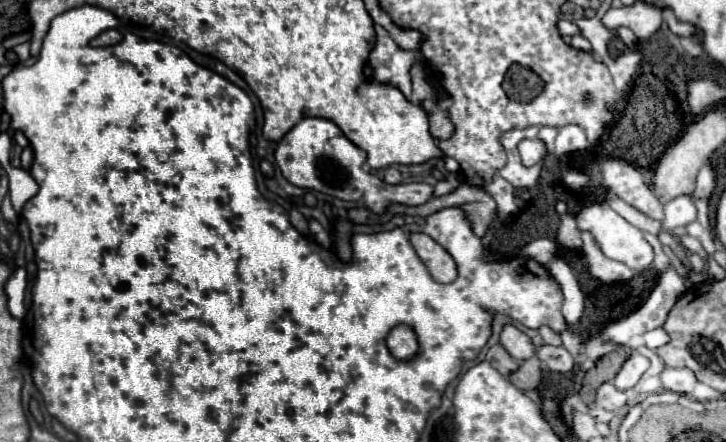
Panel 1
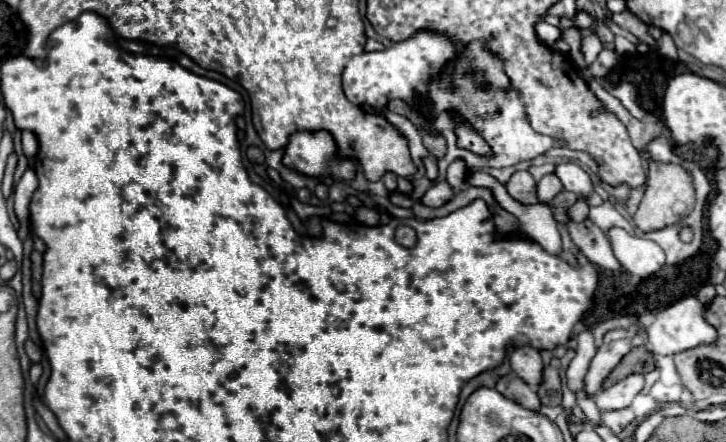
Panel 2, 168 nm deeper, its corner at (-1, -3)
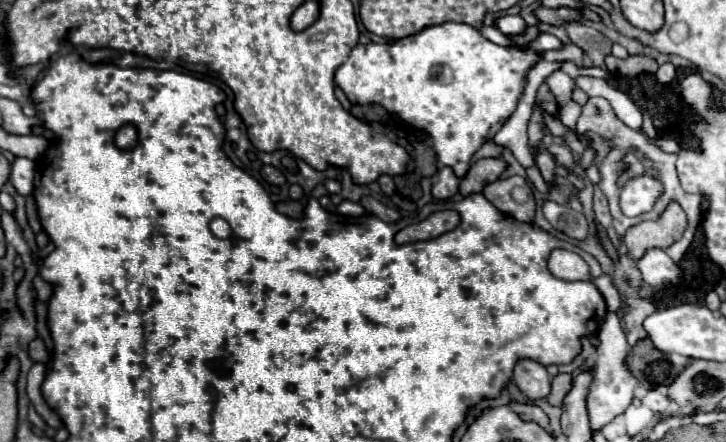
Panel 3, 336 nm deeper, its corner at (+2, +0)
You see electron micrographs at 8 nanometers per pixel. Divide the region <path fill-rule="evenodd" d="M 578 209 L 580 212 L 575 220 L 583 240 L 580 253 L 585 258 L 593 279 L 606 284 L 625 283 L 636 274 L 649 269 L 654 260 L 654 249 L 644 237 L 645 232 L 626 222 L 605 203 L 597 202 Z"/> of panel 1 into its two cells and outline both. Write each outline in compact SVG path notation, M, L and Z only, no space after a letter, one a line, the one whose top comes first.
M597 202L578 209L580 212L575 216L575 220L579 230L592 233L592 237L595 238L604 255L614 261L626 264L631 270L636 271L636 274L649 269L654 260L654 249L644 237L645 232L626 222L622 216L619 216L605 203Z
M581 231L581 234L583 245L580 253L585 258L589 274L593 279L601 283L611 284L625 283L625 281L635 277L636 271L631 270L626 264L614 261L603 254L595 238L592 237L592 233Z

